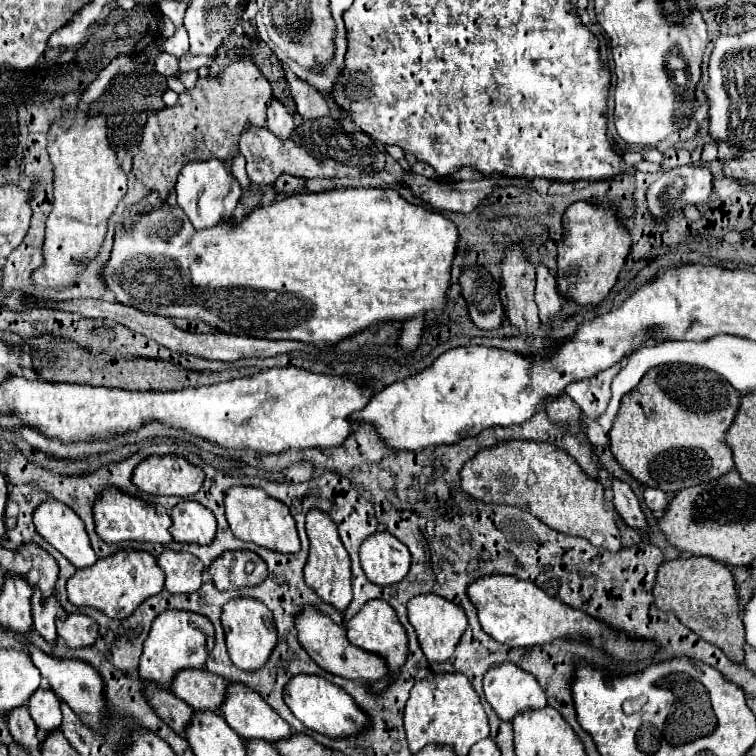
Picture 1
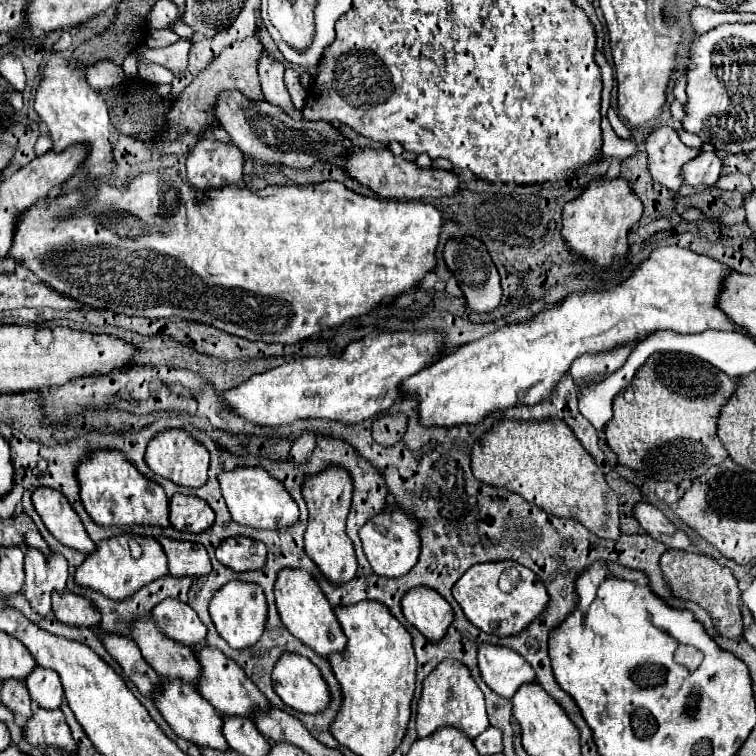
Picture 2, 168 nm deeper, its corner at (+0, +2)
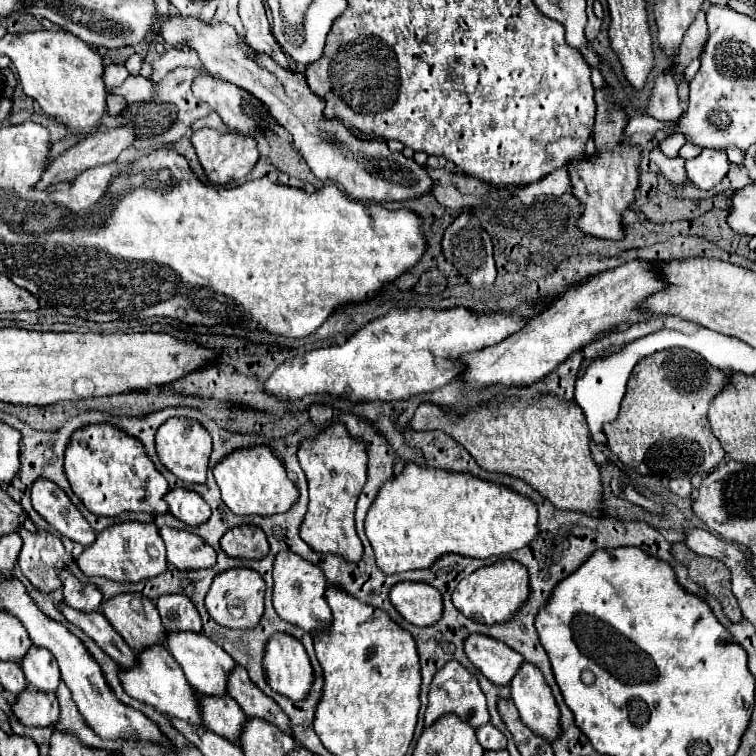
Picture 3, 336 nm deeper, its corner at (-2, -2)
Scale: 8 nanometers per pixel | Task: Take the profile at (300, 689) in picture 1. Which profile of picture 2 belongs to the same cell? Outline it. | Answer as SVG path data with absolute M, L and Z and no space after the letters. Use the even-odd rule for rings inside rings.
M294 653L282 655L272 671L272 681L274 691L294 711L318 715L330 703L328 683L306 657Z

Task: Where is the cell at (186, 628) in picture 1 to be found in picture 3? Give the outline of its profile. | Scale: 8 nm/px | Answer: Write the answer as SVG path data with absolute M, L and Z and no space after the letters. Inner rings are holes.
M168 593L156 601L162 625L168 631L202 631L200 613L184 593Z

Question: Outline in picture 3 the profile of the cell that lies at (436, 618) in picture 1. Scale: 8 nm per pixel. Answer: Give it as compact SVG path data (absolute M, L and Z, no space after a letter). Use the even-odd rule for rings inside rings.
M396 583L390 589L390 601L408 623L418 627L434 625L442 617L442 595L428 583Z

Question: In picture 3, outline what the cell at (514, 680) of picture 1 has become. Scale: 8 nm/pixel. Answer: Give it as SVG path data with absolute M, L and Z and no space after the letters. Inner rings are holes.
M468 635L464 653L480 673L496 685L508 685L522 665L522 655L502 641L490 639L488 635Z

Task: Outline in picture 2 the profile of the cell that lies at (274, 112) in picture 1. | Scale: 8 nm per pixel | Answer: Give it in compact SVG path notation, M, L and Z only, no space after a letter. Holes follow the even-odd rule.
M264 51L258 61L258 75L260 75L264 99L268 103L272 103L274 107L280 107L282 111L288 111L294 107L290 101L290 95L284 87L284 81L282 81L284 65L280 61L276 61L274 57L270 57L268 51Z

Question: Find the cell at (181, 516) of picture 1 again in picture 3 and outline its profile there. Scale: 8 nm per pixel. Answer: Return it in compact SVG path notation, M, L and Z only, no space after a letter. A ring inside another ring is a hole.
M170 489L166 493L166 503L170 507L170 513L190 527L196 527L210 519L210 507L196 491Z

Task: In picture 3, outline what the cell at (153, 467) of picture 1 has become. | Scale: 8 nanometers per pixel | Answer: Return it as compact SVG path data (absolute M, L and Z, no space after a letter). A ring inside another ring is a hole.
M172 417L168 419L156 433L156 451L160 461L182 481L188 483L204 483L208 471L208 459L212 451L210 433L196 421L188 417Z

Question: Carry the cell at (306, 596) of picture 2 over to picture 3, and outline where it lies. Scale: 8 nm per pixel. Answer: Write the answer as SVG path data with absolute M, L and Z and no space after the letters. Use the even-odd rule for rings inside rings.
M282 551L274 559L274 609L280 615L280 619L294 623L306 631L322 629L332 623L330 607L324 599L326 591L326 577L318 565L308 563L300 555L294 555L292 551Z

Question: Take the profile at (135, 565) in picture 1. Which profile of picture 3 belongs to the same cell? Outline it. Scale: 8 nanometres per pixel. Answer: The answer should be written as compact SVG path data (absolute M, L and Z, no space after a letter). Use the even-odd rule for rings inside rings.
M138 521L114 523L104 531L100 531L96 535L96 541L82 551L76 563L90 577L100 575L114 581L132 581L132 583L156 577L168 567L166 549L162 537L158 535L158 527L154 523L138 523Z

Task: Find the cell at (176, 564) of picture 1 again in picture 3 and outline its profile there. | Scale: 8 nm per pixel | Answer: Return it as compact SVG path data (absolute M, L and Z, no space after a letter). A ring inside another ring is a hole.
M162 527L160 535L166 545L168 563L176 569L206 569L216 563L216 551L198 535L172 527Z

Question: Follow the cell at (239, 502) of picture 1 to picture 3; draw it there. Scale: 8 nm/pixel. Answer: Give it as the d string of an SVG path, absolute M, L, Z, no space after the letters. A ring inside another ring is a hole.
M254 445L232 451L214 467L214 477L222 491L222 501L236 515L284 513L298 499L298 487L288 479L284 463L276 457L270 445Z

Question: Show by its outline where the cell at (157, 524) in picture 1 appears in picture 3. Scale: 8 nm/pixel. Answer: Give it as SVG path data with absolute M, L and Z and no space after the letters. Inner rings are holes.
M88 423L72 433L64 453L64 471L72 491L94 515L114 517L124 511L168 511L164 501L168 481L154 467L142 443L110 423Z

